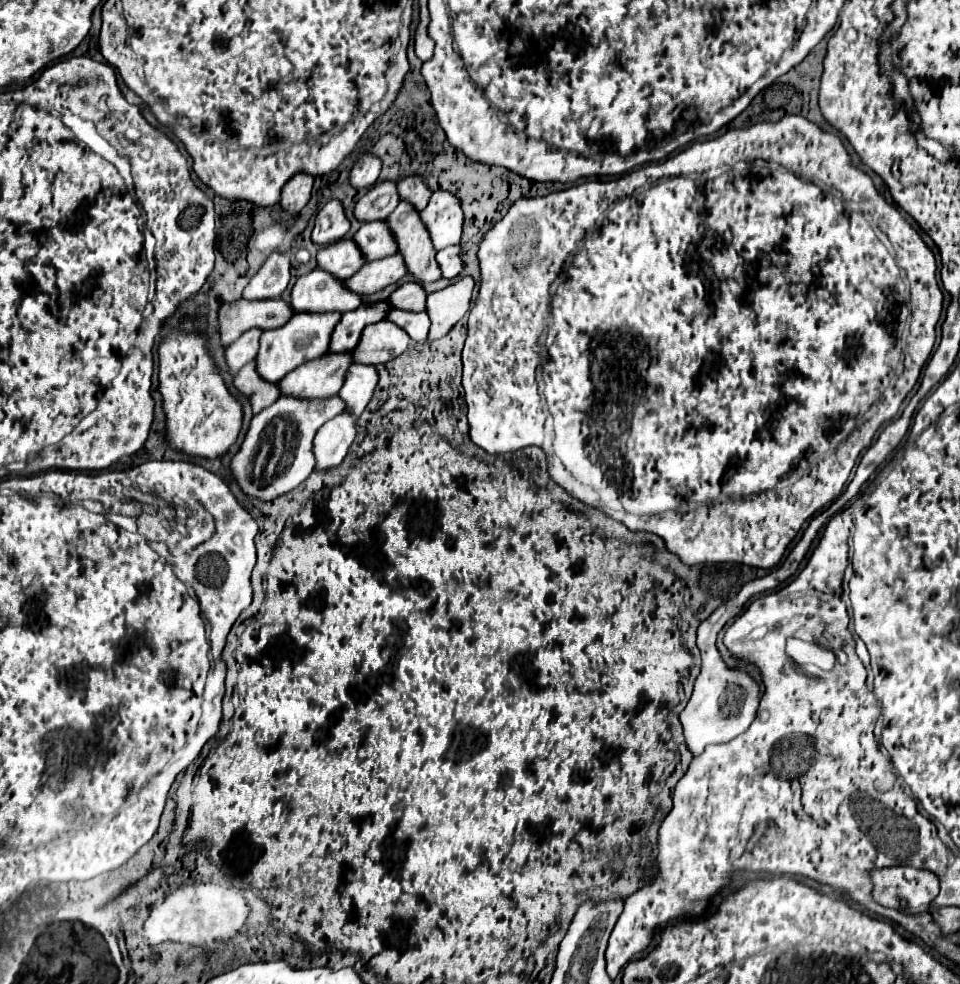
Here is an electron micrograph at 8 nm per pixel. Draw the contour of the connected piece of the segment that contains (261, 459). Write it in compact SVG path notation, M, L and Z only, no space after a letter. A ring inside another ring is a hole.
M281 395L273 405L251 419L249 431L239 453L231 461L231 473L247 495L271 501L297 485L301 485L315 467L313 439L323 423L343 411L343 399L333 395L329 399L299 399Z

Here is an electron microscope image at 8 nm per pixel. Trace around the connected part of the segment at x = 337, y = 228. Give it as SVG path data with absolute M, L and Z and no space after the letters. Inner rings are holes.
M331 199L317 213L317 217L315 217L315 229L313 229L311 239L317 245L333 243L333 241L343 239L347 235L349 227L351 227L351 223L349 223L349 219L345 215L343 203L339 199Z

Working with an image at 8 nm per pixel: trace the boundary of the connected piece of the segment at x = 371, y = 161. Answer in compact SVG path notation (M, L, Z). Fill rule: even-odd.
M371 151L359 155L359 159L355 161L349 181L353 187L361 189L361 187L371 187L381 173L381 159L377 155L373 155Z

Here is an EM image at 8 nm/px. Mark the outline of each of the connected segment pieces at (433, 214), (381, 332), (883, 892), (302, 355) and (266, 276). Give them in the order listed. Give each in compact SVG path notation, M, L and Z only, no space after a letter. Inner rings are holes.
M435 191L429 199L429 205L421 211L423 223L431 231L431 241L435 249L443 249L447 245L461 243L463 237L463 209L461 199L449 191Z
M393 321L375 323L363 329L363 337L355 347L355 363L387 363L405 353L409 343L411 337Z
M907 865L883 867L873 869L869 877L873 881L873 901L899 913L903 911L905 915L929 909L939 893L939 877L927 869L913 869ZM901 899L907 899L905 909L901 909Z
M331 311L331 313L297 313L293 315L287 325L271 331L263 331L261 335L261 349L257 353L257 371L263 375L265 381L277 383L287 375L287 371L293 371L299 367L299 363L307 359L315 359L315 355L323 355L323 351L329 349L329 339L339 323L341 313Z
M271 253L243 291L245 299L275 299L291 279L291 253Z

